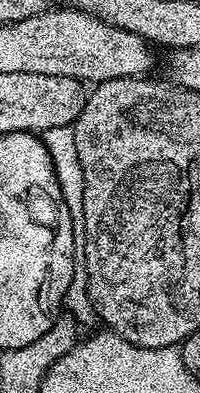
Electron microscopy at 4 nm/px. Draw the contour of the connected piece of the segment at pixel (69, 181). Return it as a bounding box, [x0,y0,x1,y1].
[42,125,96,327]

